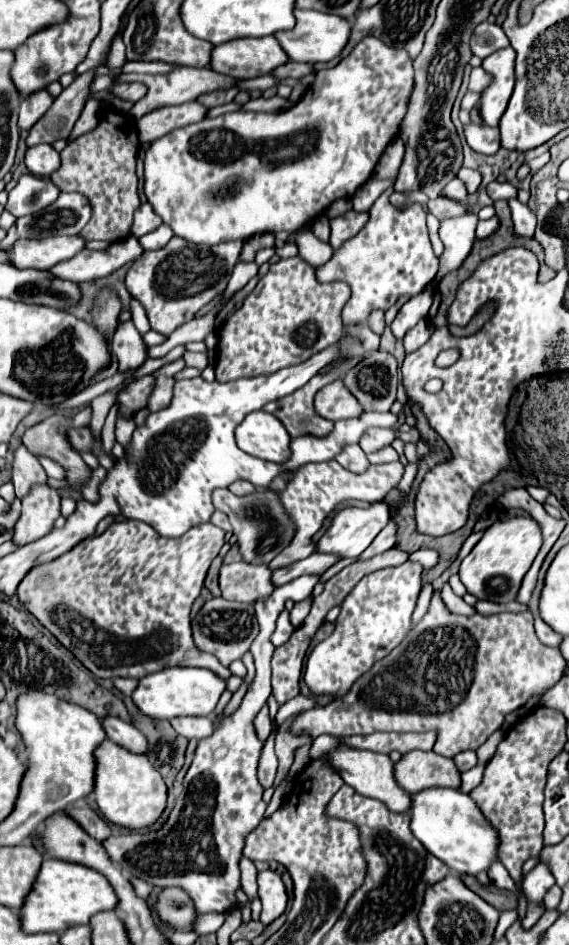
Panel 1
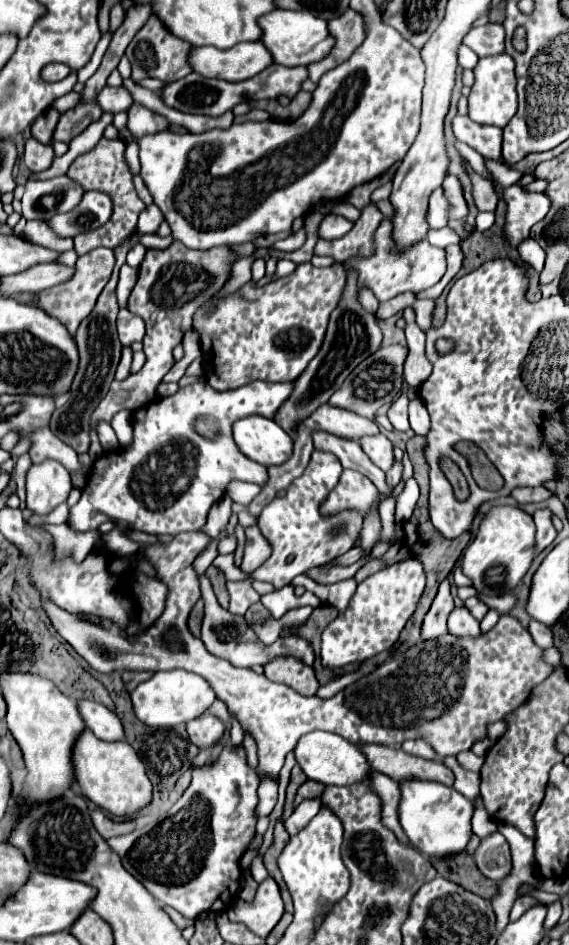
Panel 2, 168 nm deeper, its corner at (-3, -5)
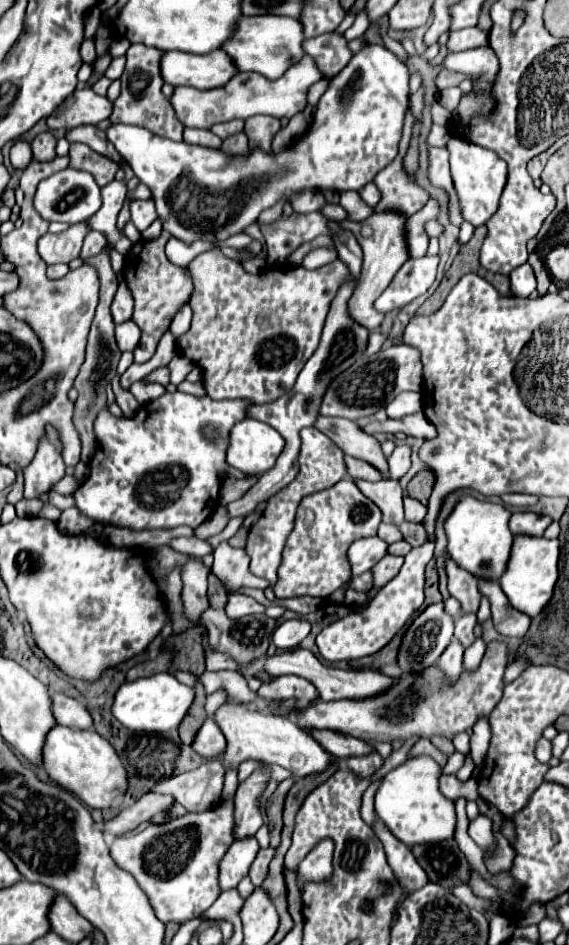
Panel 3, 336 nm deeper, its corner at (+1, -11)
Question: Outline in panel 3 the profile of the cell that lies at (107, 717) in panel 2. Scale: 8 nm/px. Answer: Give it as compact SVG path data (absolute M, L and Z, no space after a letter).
M56 693L52 697L52 709L54 709L58 725L70 727L70 729L94 729L92 715L88 713L86 705L78 699Z

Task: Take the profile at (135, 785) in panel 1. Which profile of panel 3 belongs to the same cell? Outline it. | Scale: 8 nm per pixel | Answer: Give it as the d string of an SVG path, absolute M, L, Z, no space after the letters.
M56 725L46 739L42 767L52 781L74 793L92 809L108 809L112 799L128 791L128 773L116 749L96 731L72 731L70 727Z

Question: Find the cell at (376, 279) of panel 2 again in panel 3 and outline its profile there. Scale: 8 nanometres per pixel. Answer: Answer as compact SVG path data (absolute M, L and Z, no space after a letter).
M438 255L408 259L408 263L400 267L388 289L384 289L382 295L374 301L374 307L382 313L388 313L394 309L402 309L416 297L424 295L436 279L438 261Z

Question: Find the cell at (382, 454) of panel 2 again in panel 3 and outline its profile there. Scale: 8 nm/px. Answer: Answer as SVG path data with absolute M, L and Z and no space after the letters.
M346 455L346 467L348 467L348 475L350 477L360 477L360 479L366 479L366 481L384 479L384 475L376 467L372 467L368 461L364 461L364 459L356 459L356 457Z

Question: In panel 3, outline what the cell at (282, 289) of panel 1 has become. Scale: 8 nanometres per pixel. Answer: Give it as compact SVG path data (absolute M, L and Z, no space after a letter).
M220 249L200 253L190 263L190 273L194 279L194 293L190 301L194 317L190 329L176 345L182 355L202 369L202 381L210 399L242 397L256 405L272 403L272 399L278 399L294 387L298 373L320 343L320 331L334 293L344 279L352 279L348 267L340 259L314 271L304 267L274 267L262 271L260 275L250 275L240 263L228 259Z

